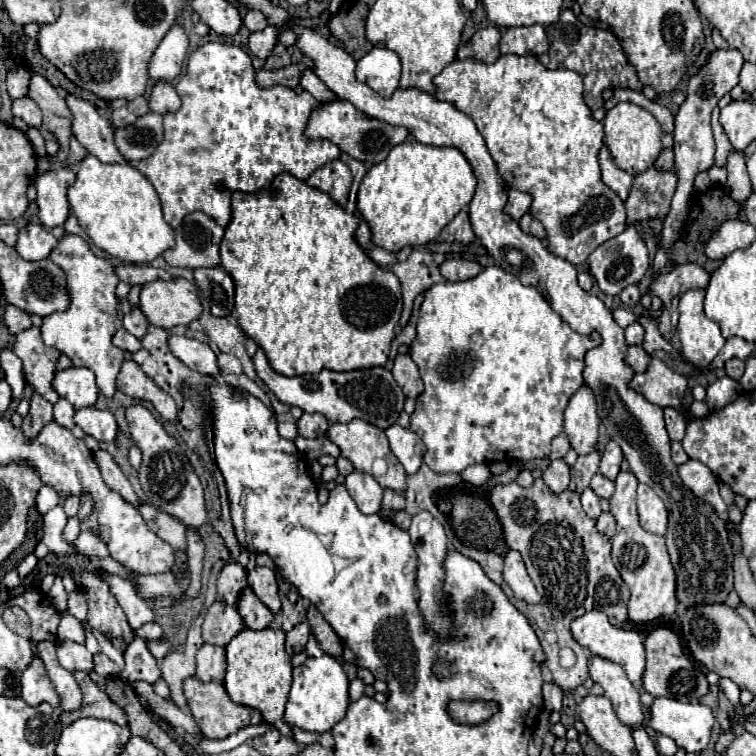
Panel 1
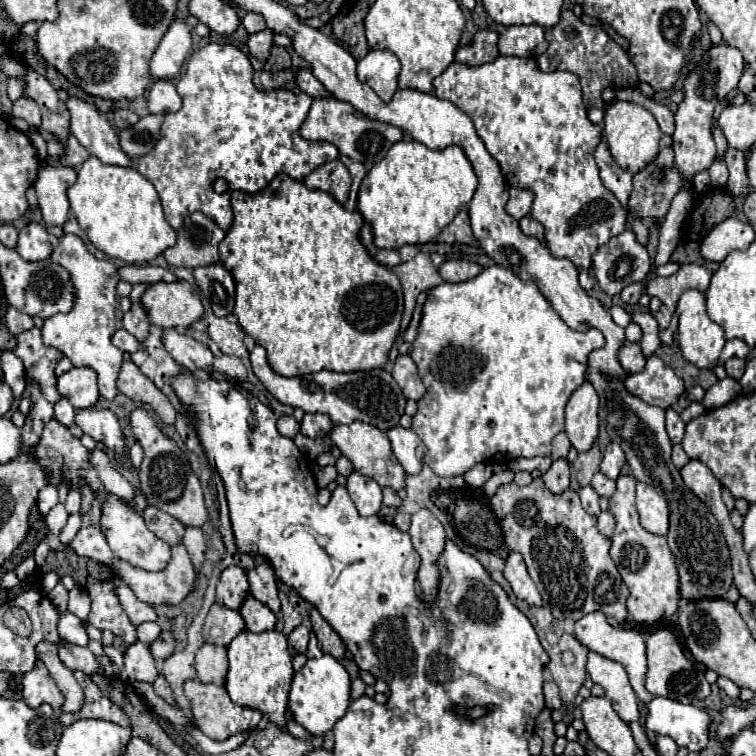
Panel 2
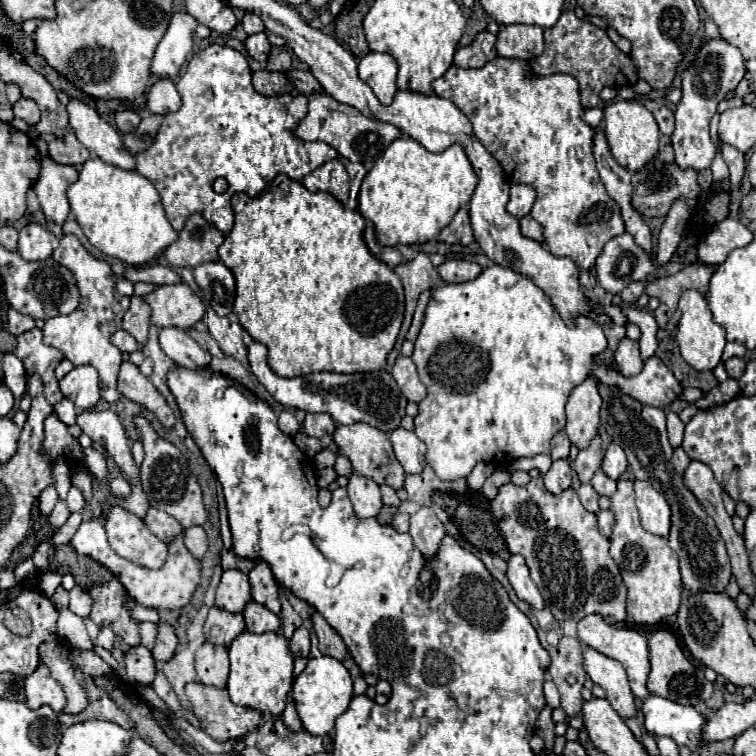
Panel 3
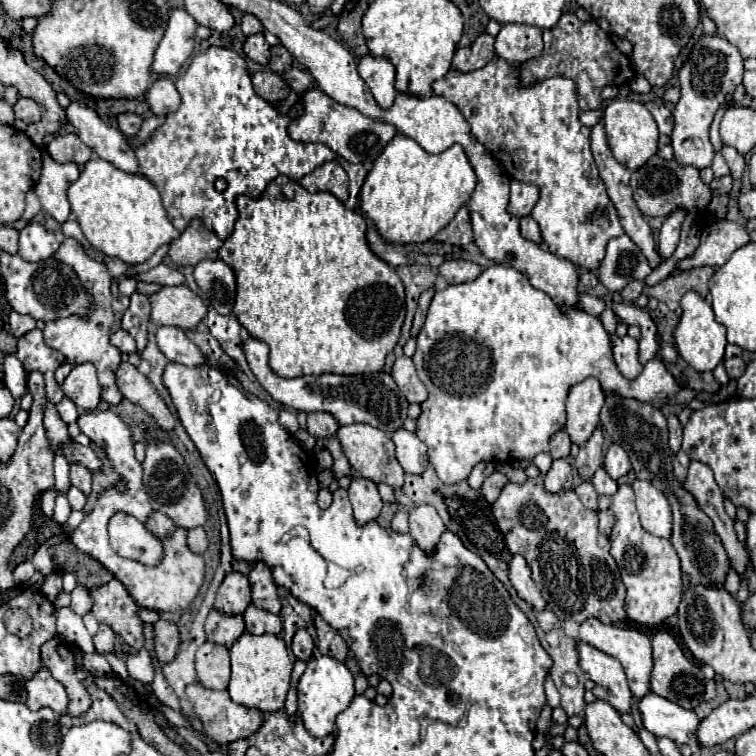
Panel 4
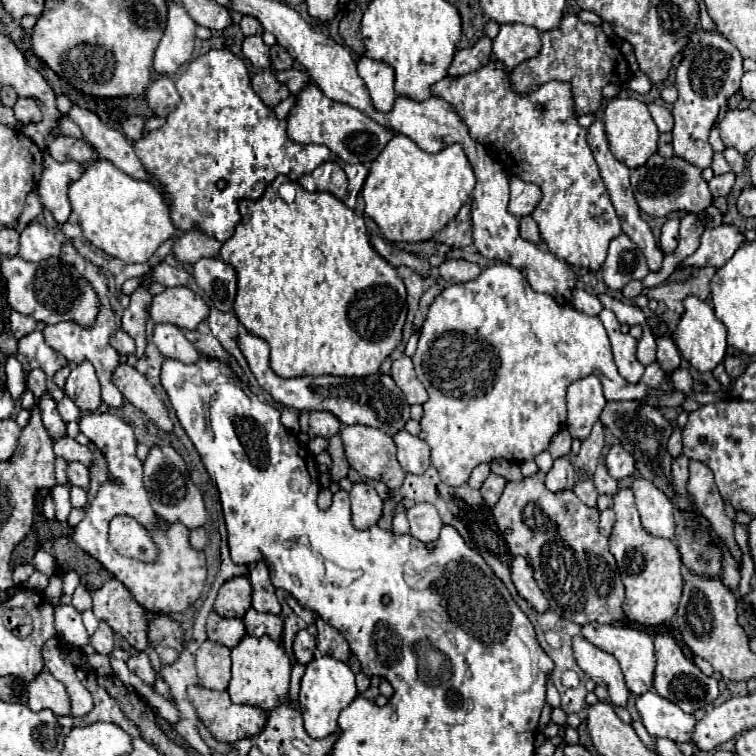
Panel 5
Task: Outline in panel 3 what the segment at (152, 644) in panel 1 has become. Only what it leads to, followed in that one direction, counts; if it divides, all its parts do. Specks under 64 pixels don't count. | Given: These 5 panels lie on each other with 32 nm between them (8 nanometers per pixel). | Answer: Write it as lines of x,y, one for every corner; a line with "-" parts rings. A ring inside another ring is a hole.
160,624
158,626
158,638
156,638
156,644
152,648
152,656
156,662
166,662
174,656
174,650
176,650
176,644
178,644
178,638
172,630
172,626
166,626
166,624

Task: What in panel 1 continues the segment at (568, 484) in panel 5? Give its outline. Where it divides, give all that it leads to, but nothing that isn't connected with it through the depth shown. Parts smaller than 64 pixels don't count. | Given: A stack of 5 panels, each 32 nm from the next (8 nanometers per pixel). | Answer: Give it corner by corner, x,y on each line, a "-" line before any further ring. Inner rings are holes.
560,458
560,460
554,460
548,464
548,468
544,470
544,482
548,484
548,488
556,494
568,490
568,484
570,484
570,468
568,464

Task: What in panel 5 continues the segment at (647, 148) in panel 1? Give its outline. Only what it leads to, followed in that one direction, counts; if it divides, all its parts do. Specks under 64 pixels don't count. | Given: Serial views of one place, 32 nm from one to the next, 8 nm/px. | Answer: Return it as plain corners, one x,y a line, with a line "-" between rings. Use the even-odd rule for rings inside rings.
612,98
608,100
604,108
604,126
606,126
606,136
608,136
608,146
614,154
616,160
626,164
630,170
640,168
646,164
646,160
656,154
658,150
658,128
646,108
644,102
634,100
634,98

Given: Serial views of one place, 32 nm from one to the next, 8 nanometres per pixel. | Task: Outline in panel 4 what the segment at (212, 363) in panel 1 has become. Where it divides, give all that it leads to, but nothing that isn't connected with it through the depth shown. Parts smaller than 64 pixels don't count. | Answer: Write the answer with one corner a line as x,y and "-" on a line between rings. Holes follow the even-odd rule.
160,326
156,332
156,342
158,342
158,348
172,362
178,362
184,366
196,366
196,364
204,364
204,360
208,360
202,354
202,350
184,334
182,328

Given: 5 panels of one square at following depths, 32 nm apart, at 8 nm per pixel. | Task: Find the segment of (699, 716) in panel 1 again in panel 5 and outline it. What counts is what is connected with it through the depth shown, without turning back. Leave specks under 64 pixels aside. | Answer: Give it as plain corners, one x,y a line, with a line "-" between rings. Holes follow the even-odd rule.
646,692
636,700
644,728
654,738
670,738
674,742
692,742
696,716
684,712
680,706
664,700
656,692

